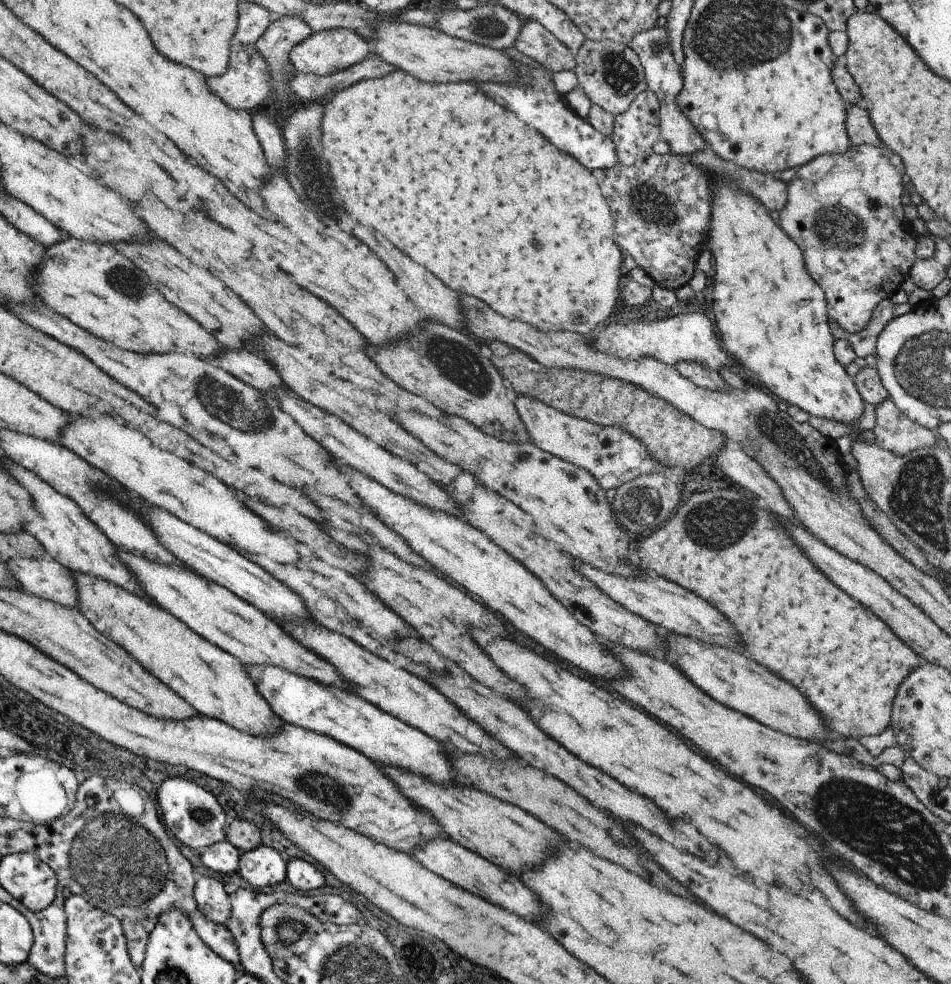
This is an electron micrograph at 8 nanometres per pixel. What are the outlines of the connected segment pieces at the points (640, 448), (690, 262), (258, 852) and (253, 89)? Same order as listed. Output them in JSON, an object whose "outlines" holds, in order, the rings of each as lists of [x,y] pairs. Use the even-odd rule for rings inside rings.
{"outlines":[[[[517,396],[516,411],[524,424],[531,443],[566,462],[590,472],[605,492],[618,489],[642,474],[664,473],[666,466],[656,462],[646,446],[632,434],[616,426],[598,426],[588,420],[574,418],[530,396]]],[[[646,89],[636,96],[627,112],[618,114],[614,120],[611,140],[616,146],[618,164],[606,170],[592,171],[605,200],[610,204],[616,228],[616,244],[628,252],[640,268],[656,285],[677,290],[689,284],[697,268],[697,259],[707,246],[710,218],[712,218],[712,183],[704,172],[691,164],[687,156],[674,153],[656,154],[653,146],[660,140],[659,101],[652,90]]],[[[258,846],[241,854],[238,872],[255,888],[274,886],[286,880],[286,862],[274,848]]],[[[232,43],[230,63],[228,71],[223,76],[213,78],[205,78],[208,88],[215,93],[224,104],[234,108],[235,110],[251,112],[252,108],[260,106],[260,102],[264,98],[270,96],[272,86],[270,86],[270,70],[268,70],[267,60],[258,49],[254,49],[248,45]]]]}

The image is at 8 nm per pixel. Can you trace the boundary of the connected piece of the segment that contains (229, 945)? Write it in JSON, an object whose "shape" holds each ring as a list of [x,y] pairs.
{"shape":[[[197,911],[187,915],[192,921],[196,932],[212,950],[218,953],[220,957],[223,957],[224,960],[230,961],[231,964],[241,965],[234,938],[225,925],[216,924],[216,922],[208,920],[204,914]]]}

